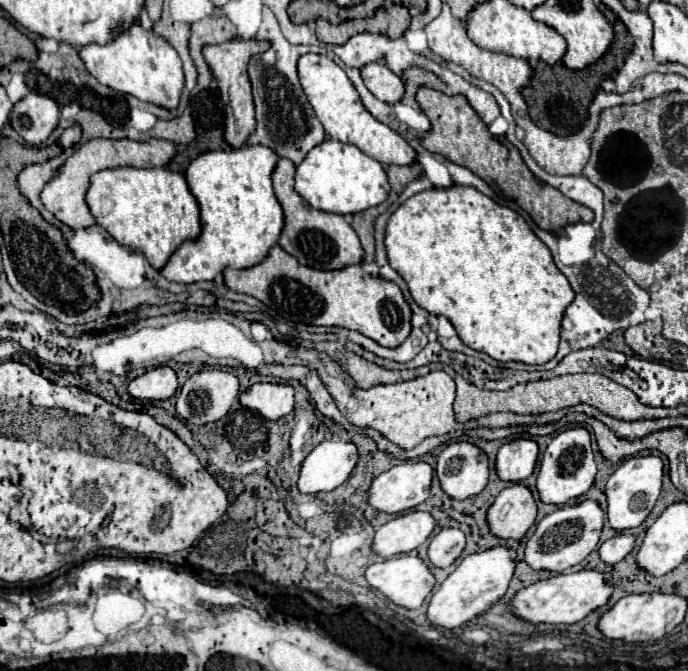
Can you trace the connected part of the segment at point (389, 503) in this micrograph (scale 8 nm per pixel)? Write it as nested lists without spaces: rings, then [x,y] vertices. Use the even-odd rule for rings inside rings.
[[[403,461],[373,479],[369,503],[377,511],[401,513],[429,497],[433,467],[425,461]]]

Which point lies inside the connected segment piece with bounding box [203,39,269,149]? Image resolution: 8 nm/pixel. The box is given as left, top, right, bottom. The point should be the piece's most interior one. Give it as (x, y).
(228, 61)

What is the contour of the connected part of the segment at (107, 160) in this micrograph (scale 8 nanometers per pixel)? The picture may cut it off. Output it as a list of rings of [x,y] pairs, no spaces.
[[[91,139],[81,143],[75,153],[65,159],[65,163],[55,171],[55,175],[45,183],[41,191],[41,203],[49,213],[53,213],[61,223],[71,229],[85,229],[95,223],[87,203],[85,191],[89,185],[89,177],[97,169],[117,167],[117,165],[133,165],[133,167],[165,167],[167,161],[175,155],[175,145],[163,139],[149,139],[149,141],[131,141],[131,139]]]

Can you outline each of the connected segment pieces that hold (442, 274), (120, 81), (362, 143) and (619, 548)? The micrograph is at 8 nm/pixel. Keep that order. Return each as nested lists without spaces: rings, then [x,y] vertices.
[[[433,187],[409,197],[389,217],[385,247],[389,265],[405,279],[413,301],[433,315],[445,315],[461,341],[471,349],[483,351],[497,361],[521,361],[529,365],[541,365],[555,357],[561,317],[575,293],[567,277],[553,263],[549,249],[517,211],[497,205],[475,187]]]
[[[133,23],[127,31],[119,31],[107,45],[85,45],[79,49],[87,71],[101,83],[115,91],[135,95],[141,101],[175,109],[183,89],[183,69],[177,51],[167,43],[165,37],[155,31],[145,31],[141,23]]]
[[[305,53],[297,61],[297,73],[301,87],[325,127],[325,133],[341,143],[353,143],[363,153],[369,153],[369,157],[377,159],[383,165],[409,165],[415,161],[415,151],[409,147],[409,143],[391,127],[377,121],[361,103],[357,97],[357,91],[353,89],[353,83],[345,75],[345,71],[327,55],[317,53]]]
[[[617,533],[615,537],[607,539],[601,547],[599,547],[599,555],[605,563],[615,565],[619,563],[627,553],[631,553],[635,547],[635,537],[629,533]]]

